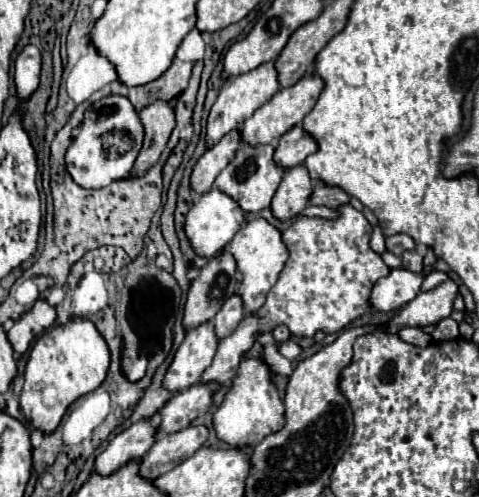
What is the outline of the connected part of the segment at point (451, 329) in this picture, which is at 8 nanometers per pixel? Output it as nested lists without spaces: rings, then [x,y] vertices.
[[[445,318],[445,320],[435,324],[435,330],[433,330],[431,336],[433,336],[435,342],[445,342],[445,340],[459,338],[459,324],[453,318]]]

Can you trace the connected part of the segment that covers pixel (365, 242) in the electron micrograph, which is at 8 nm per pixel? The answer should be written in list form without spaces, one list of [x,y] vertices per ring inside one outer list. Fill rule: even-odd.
[[[345,204],[339,206],[339,214],[337,220],[297,218],[281,232],[289,260],[277,284],[269,290],[267,302],[257,312],[259,316],[243,318],[237,330],[219,342],[211,366],[201,376],[201,384],[215,382],[219,386],[231,386],[243,354],[253,346],[259,332],[271,332],[277,324],[285,324],[295,336],[313,336],[317,330],[339,332],[371,308],[371,290],[379,278],[389,274],[389,268],[369,248],[371,224],[363,212]]]

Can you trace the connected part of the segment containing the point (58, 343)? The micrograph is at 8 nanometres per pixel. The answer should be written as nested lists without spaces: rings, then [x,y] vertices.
[[[75,316],[67,324],[57,324],[43,332],[31,348],[19,400],[23,414],[31,420],[31,426],[43,432],[53,432],[71,402],[101,386],[109,370],[109,360],[109,346],[89,318]]]

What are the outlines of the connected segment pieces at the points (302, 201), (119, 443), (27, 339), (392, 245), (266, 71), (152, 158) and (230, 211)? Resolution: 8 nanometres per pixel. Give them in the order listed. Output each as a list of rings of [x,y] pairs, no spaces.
[[[301,164],[289,168],[283,174],[281,184],[271,200],[271,212],[277,220],[287,222],[309,204],[309,196],[311,196],[311,178],[305,166]]]
[[[149,418],[119,432],[109,442],[109,446],[95,458],[93,472],[99,476],[111,476],[119,468],[123,468],[129,460],[131,462],[139,460],[153,446],[155,432],[157,432],[157,428],[151,424]]]
[[[37,300],[33,304],[33,308],[27,310],[19,320],[15,320],[11,330],[7,330],[7,338],[13,346],[13,350],[17,354],[23,354],[31,346],[31,342],[37,334],[41,334],[45,328],[53,326],[55,318],[57,318],[55,308],[49,306],[45,300]]]
[[[393,234],[385,240],[387,250],[393,252],[395,256],[401,256],[405,250],[415,250],[415,242],[407,234]]]
[[[273,62],[261,64],[259,68],[255,68],[255,70],[247,72],[247,74],[231,78],[223,86],[223,90],[219,92],[215,104],[211,106],[211,112],[209,112],[209,118],[207,118],[207,134],[205,134],[207,148],[211,148],[213,144],[217,144],[231,130],[239,128],[241,122],[245,122],[257,108],[261,108],[267,100],[271,100],[271,96],[277,90],[279,90],[279,82],[277,82],[277,72],[275,72]]]
[[[153,102],[149,104],[145,110],[139,112],[141,124],[145,128],[145,140],[143,140],[143,148],[133,164],[131,170],[131,178],[139,178],[143,176],[161,156],[171,130],[175,128],[175,114],[169,102]]]
[[[213,188],[207,194],[203,194],[199,202],[189,210],[185,220],[185,234],[197,256],[213,258],[231,242],[235,232],[241,228],[243,220],[245,220],[245,214],[237,210],[237,204],[227,194],[221,194],[217,188]]]

